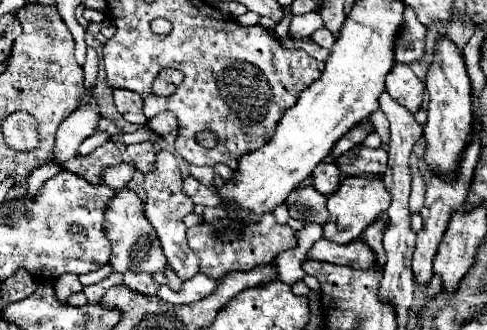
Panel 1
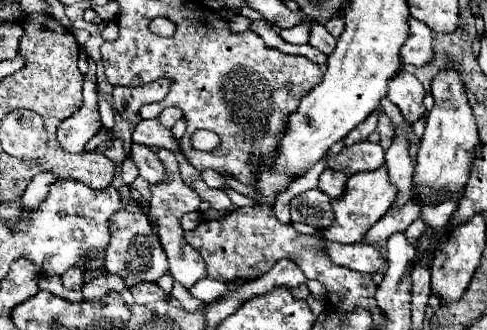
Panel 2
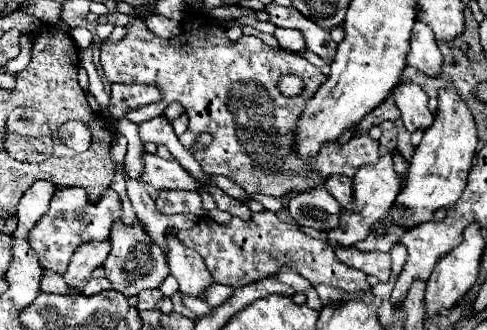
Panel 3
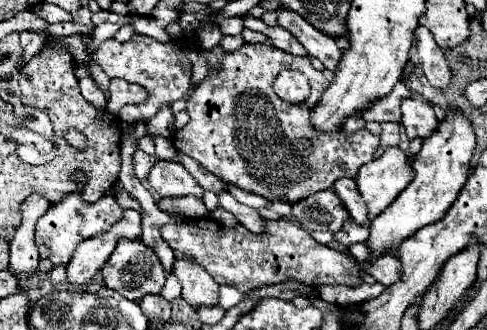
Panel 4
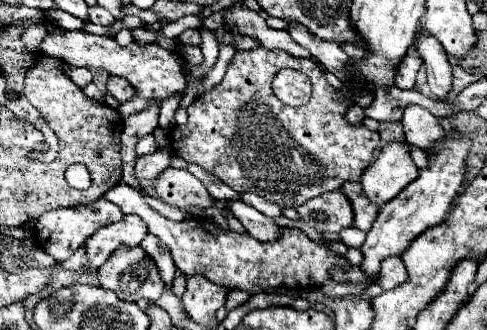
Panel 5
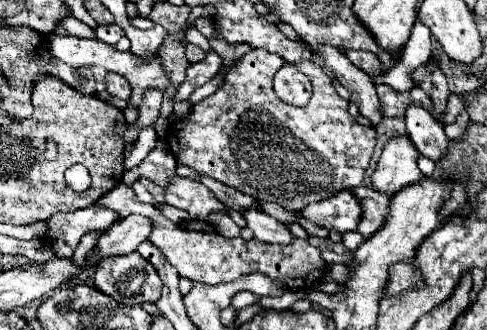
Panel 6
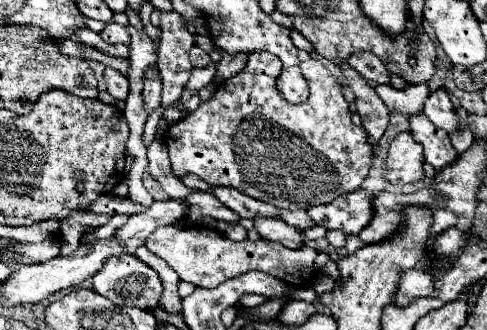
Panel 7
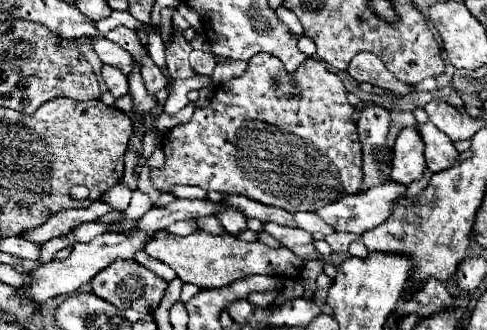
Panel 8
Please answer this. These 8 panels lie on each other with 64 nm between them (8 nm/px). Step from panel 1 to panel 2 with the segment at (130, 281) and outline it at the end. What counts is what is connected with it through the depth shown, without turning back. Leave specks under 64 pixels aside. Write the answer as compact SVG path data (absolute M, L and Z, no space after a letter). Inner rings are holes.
M140 284L132 290L132 296L138 304L150 304L156 300L168 300L168 294L158 284Z

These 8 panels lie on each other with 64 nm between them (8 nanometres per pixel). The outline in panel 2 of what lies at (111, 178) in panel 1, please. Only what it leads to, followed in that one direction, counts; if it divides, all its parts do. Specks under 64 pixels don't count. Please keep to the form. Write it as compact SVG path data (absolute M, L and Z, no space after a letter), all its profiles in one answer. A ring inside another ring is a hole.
M126 156L124 164L122 164L122 178L124 178L126 184L132 184L138 178L138 170L136 170L136 164L134 164L132 156Z

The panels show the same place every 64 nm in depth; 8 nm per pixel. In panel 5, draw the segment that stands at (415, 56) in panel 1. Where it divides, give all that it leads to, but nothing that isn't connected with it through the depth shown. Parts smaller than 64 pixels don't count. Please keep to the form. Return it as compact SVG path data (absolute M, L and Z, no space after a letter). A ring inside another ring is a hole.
M434 36L420 38L418 52L424 58L430 90L437 100L442 100L452 87L452 72L450 72L448 56L444 48L440 48L440 42Z

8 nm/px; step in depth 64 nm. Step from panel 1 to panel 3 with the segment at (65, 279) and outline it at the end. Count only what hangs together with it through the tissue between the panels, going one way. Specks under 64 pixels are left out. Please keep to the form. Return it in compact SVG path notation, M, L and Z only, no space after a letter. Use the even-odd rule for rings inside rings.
M110 240L80 244L80 248L76 248L76 252L68 264L68 272L64 272L68 286L76 288L80 282L88 280L92 276L92 272L104 264L106 256L110 254L110 248L112 248Z

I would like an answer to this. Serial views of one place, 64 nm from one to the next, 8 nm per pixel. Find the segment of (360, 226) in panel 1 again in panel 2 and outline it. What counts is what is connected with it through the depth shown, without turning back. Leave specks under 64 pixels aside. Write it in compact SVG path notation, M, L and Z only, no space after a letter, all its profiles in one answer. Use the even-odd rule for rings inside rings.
M386 164L372 172L360 172L356 176L350 176L344 196L340 200L332 202L336 220L334 220L334 226L328 228L332 234L328 234L328 230L322 232L324 238L330 242L340 242L340 244L360 242L364 238L364 234L390 210L394 200L396 200L396 186L390 184L390 180L388 180Z

